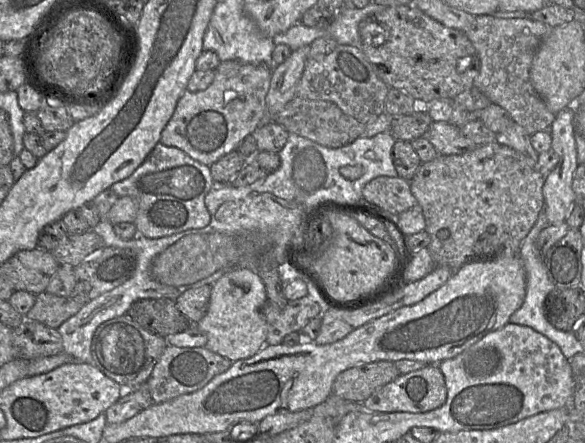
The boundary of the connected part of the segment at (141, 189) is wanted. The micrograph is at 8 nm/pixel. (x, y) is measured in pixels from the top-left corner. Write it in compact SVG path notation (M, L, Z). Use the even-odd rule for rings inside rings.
M158 142L143 163L129 177L111 185L110 190L118 197L129 196L136 201L138 210L134 224L138 235L161 238L206 227L211 217L205 205L205 197L214 185L210 166L192 159L178 148L168 147Z

